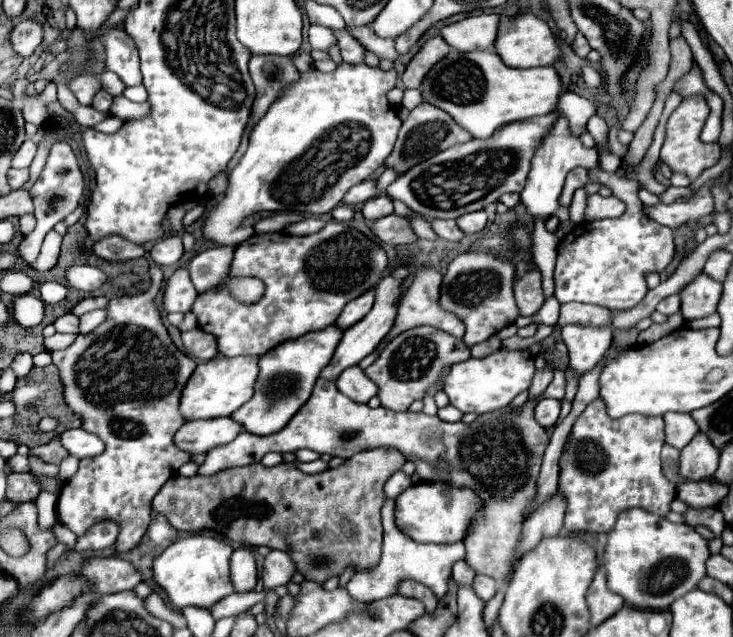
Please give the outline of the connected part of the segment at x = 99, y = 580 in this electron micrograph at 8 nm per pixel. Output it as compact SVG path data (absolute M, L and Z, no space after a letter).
M89 557L81 565L81 573L93 583L93 587L97 587L97 593L101 595L121 593L141 583L139 571L135 571L131 563L117 557Z

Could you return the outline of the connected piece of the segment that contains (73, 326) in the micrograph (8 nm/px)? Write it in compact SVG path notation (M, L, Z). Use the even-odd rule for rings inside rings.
M67 313L67 315L59 317L53 325L59 333L75 333L75 335L79 333L79 319L73 313Z

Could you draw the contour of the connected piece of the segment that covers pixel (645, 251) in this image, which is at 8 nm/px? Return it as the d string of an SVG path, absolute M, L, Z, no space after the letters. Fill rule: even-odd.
M605 171L597 173L597 179L607 185L613 195L621 195L621 201L625 201L627 209L617 219L585 221L559 241L555 267L555 297L559 299L559 303L593 303L611 311L631 309L649 291L643 273L661 273L671 263L675 253L673 231L643 215L641 201L637 197L637 181L619 179L613 173Z

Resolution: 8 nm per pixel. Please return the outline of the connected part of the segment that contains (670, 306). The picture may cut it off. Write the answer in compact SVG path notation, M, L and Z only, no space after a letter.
M669 295L667 299L663 299L663 301L659 303L657 311L663 313L663 315L673 315L675 311L679 311L679 307L681 307L681 299L679 299L679 295Z

